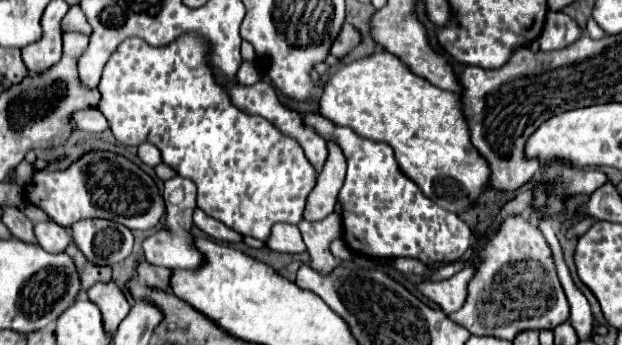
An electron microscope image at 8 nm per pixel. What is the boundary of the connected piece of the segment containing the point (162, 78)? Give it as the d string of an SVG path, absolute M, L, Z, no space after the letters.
M186 33L186 35L178 37L174 43L168 43L168 45L164 45L164 47L152 47L152 45L148 45L146 41L134 39L134 37L132 37L132 39L124 39L124 41L118 45L118 49L112 53L112 57L108 59L108 63L104 65L102 81L100 81L100 87L98 87L98 91L100 91L100 95L102 95L98 109L100 109L102 115L108 119L110 129L112 129L114 137L116 137L120 143L124 143L124 145L140 145L140 143L148 141L148 143L156 145L156 147L160 149L160 153L162 153L162 161L164 161L168 167L172 167L178 175L184 175L184 177L192 179L192 181L198 185L198 207L200 207L204 213L208 213L210 217L222 221L226 227L230 227L230 229L234 229L234 231L238 231L238 233L242 233L242 235L248 235L248 237L256 237L256 239L260 239L260 241L266 241L266 239L270 237L270 229L272 229L274 223L278 223L278 221L282 221L282 223L292 223L292 225L300 223L302 213L304 213L306 199L316 185L316 171L315 168L308 163L308 159L306 155L304 155L300 143L298 143L294 137L282 135L280 129L272 127L268 119L258 117L258 115L246 115L244 111L240 111L240 109L232 103L228 91L226 91L222 85L218 85L218 83L214 81L214 73L212 73L212 67L210 67L210 61L208 61L208 47L210 47L210 45L208 45L208 39L202 37L202 35L198 35L198 33Z

